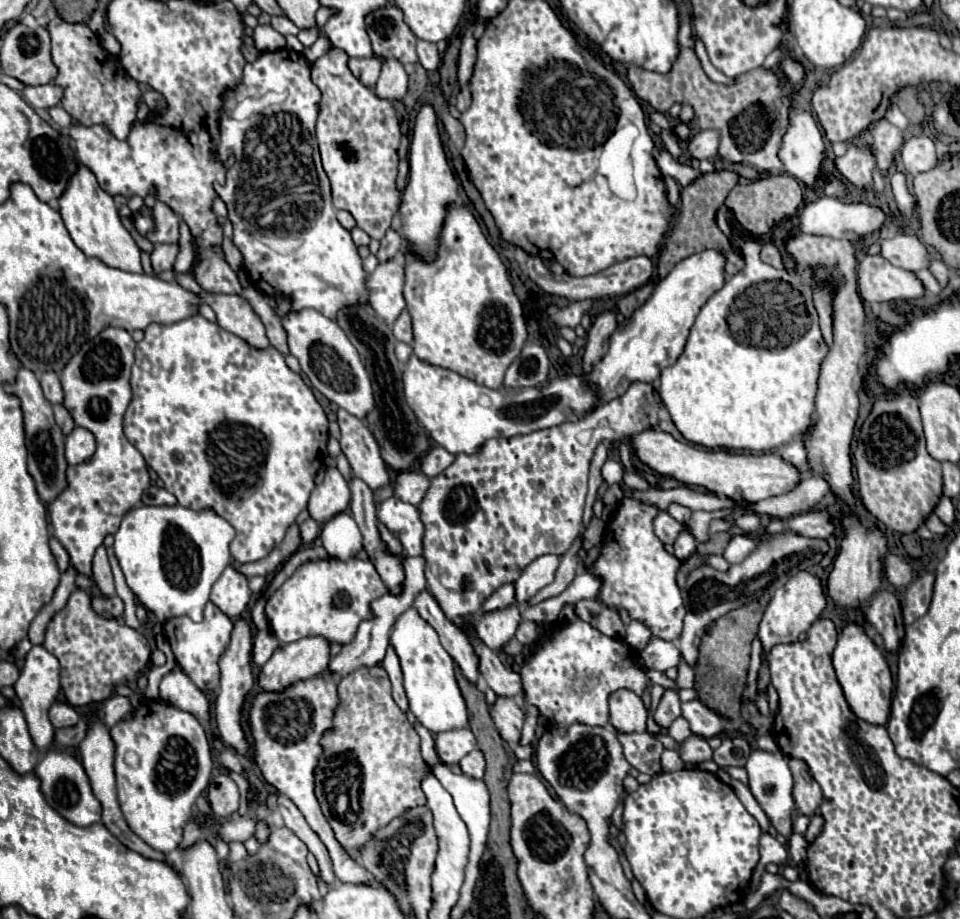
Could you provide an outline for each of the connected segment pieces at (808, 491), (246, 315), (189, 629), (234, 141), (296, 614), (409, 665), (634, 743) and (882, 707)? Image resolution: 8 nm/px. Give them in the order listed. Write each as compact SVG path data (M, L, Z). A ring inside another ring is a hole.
M808 478L802 480L792 492L760 500L752 504L754 512L760 516L772 516L772 518L790 518L794 514L808 512L812 506L816 506L828 492L828 482L824 478Z
M202 288L198 290L198 296L204 304L212 306L218 324L226 332L232 332L234 336L242 338L244 342L248 342L252 348L258 350L270 346L264 324L260 322L260 318L256 318L256 312L250 308L250 304L244 298L228 296L228 294L210 294L204 292Z
M212 602L206 604L204 608L204 620L200 624L192 622L190 618L180 618L174 626L162 626L162 634L166 638L168 634L168 642L170 642L170 648L174 652L174 658L178 662L178 666L182 668L182 672L202 690L202 692L208 692L208 690L214 690L220 682L220 668L218 668L218 660L220 656L224 654L224 650L228 648L230 644L230 632L232 632L232 620L218 608L214 606Z
M282 48L276 52L262 52L254 62L246 62L242 82L224 92L224 108L226 100L258 96L264 96L266 102L270 102L268 96L276 96L276 102L262 108L262 112L252 112L260 114L258 118L252 114L244 120L220 116L218 156L226 168L226 184L214 182L214 190L228 208L228 220L234 228L232 242L244 258L246 274L256 282L254 286L268 296L288 296L294 310L314 308L334 320L336 310L342 306L352 306L368 298L364 284L366 272L362 270L362 258L350 232L336 220L336 208L332 206L330 182L322 168L314 134L320 110L320 90L310 78L310 62L306 56ZM230 156L234 156L232 166L228 166Z
M324 558L306 562L288 578L266 602L264 614L280 644L296 642L306 636L322 636L328 642L350 644L358 624L372 618L370 602L384 596L388 590L370 560L336 560Z
M408 608L404 614L398 616L390 634L390 644L400 658L408 706L416 720L434 734L468 728L468 710L454 676L454 662L450 654L442 648L436 630L428 626L428 622L424 622L414 608Z
M614 730L620 744L624 746L626 760L642 774L656 776L662 772L660 768L660 754L664 746L648 732L618 732Z
M848 620L842 628L842 634L834 650L834 668L854 714L872 724L886 724L892 704L892 676L884 652L866 634L862 624Z

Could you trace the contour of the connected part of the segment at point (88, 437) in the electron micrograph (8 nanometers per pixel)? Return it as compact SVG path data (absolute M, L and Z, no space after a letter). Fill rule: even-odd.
M76 426L68 436L66 436L66 462L68 464L80 464L84 462L86 458L90 458L96 450L96 442L94 442L94 436Z

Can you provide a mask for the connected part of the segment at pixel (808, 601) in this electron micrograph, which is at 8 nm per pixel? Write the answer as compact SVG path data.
M800 572L796 576L792 576L782 588L776 590L776 594L772 596L764 618L760 622L760 640L764 646L764 652L768 652L772 646L780 644L780 642L796 642L798 636L808 630L812 626L814 620L818 620L818 616L822 614L822 610L826 608L826 594L824 594L824 586L822 580L810 572Z

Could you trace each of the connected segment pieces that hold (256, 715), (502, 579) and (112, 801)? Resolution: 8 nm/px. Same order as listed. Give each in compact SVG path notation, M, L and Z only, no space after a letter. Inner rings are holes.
M320 674L318 678L298 682L280 694L260 692L250 708L250 730L254 736L256 748L256 764L262 770L262 776L268 784L272 784L280 794L288 796L298 810L304 814L310 828L318 834L322 844L326 846L332 870L336 878L344 884L370 884L370 878L362 864L348 856L342 844L336 840L328 820L324 818L320 804L314 796L314 768L322 754L320 738L328 726L332 726L332 714L336 710L336 680L328 674Z
M632 382L626 394L596 406L576 422L564 422L560 426L536 430L532 434L518 434L516 438L492 438L484 442L476 454L456 454L454 464L450 464L444 474L430 480L430 488L418 504L420 520L424 524L422 558L426 560L426 582L446 618L466 632L468 642L478 656L478 670L498 696L520 696L522 678L518 672L508 670L502 664L498 652L490 650L472 632L476 612L494 590L498 590L502 584L516 582L516 578L530 562L544 554L562 556L574 544L584 528L582 510L586 500L586 482L596 444L624 440L642 430L656 428L656 408L660 406L662 400L652 384Z
M94 720L90 722L88 726L88 734L86 738L80 742L80 760L82 760L82 766L86 770L86 776L92 784L92 792L94 796L100 800L102 804L102 824L124 844L128 846L130 850L146 856L146 858L154 858L154 860L166 860L164 854L156 852L154 848L150 848L144 840L140 840L126 824L122 812L120 812L120 806L118 806L118 798L116 798L116 780L114 780L114 752L116 752L116 742L112 740L110 736L110 730L106 728L104 720Z

